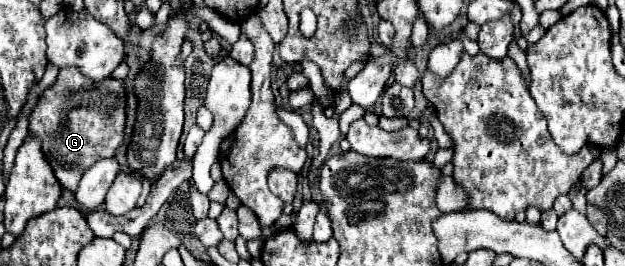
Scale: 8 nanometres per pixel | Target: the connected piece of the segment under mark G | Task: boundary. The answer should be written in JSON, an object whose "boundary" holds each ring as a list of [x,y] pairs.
{"boundary":[[[59,70],[57,82],[43,92],[31,112],[29,134],[43,140],[43,152],[63,188],[75,192],[87,168],[101,158],[115,156],[125,140],[125,108],[127,90],[123,80],[105,78],[93,82],[79,74],[79,70]]]}

